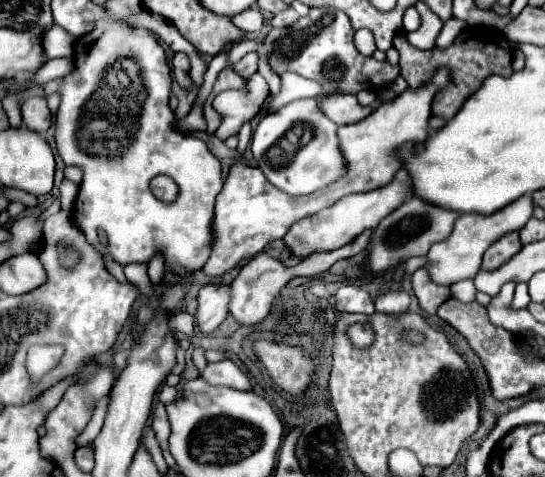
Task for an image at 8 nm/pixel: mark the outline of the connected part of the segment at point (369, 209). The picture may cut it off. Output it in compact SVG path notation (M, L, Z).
M398 170L394 180L388 186L382 186L382 188L376 188L370 192L362 192L362 194L344 196L336 204L332 204L330 208L324 208L318 214L306 216L306 218L302 218L302 222L292 224L284 236L284 244L300 258L310 256L314 252L336 250L336 248L352 242L358 232L378 226L378 222L382 218L386 218L386 214L390 214L390 210L396 210L410 196L412 196L410 178L408 178L406 170Z

